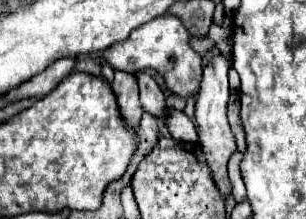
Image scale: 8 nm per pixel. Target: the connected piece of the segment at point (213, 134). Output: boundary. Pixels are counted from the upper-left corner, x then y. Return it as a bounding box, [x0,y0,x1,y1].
[196,54,236,196]

